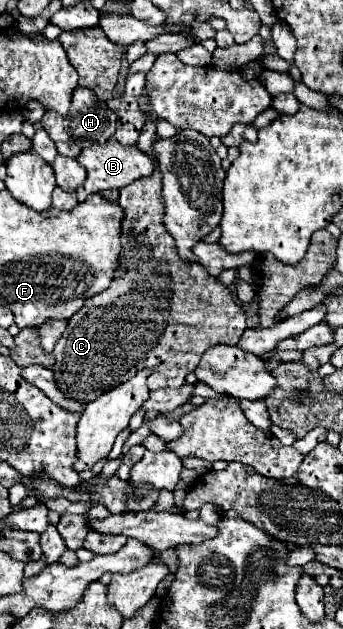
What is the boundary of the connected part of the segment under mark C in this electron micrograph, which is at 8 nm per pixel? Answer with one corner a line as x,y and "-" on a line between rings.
155,167
149,177
141,177
119,191
117,203
123,209
121,253
111,287
85,301
85,305
69,319
65,333
55,343
55,363
51,367
55,383
63,395
81,405
93,401
103,391
129,381
139,369
153,369
151,377
147,379
151,391
161,387
181,387
187,373
197,367
201,355
209,347
237,345
247,329
245,311
241,305
237,305
229,287
211,277
203,265
189,263
179,257
175,241
163,225
163,203
159,189
161,173

